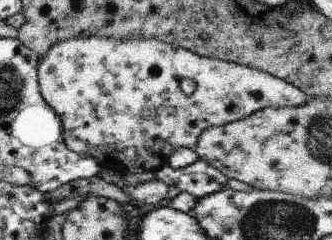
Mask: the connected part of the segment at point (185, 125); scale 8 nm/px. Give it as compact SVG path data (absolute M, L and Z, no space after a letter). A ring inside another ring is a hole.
M97 36L68 39L67 41L56 43L40 59L37 69L41 95L62 121L64 144L75 153L93 157L99 163L100 168L110 169L124 175L130 173L154 173L169 164L169 158L177 149L187 148L194 150L197 147L200 135L206 129L235 123L266 107L299 107L305 105L308 100L306 94L299 88L260 69L251 69L249 66L239 65L224 59L203 57L184 47L171 45L158 39L113 39L112 37ZM183 78L192 79L196 83L196 90L190 95L185 95L181 91L180 83Z

